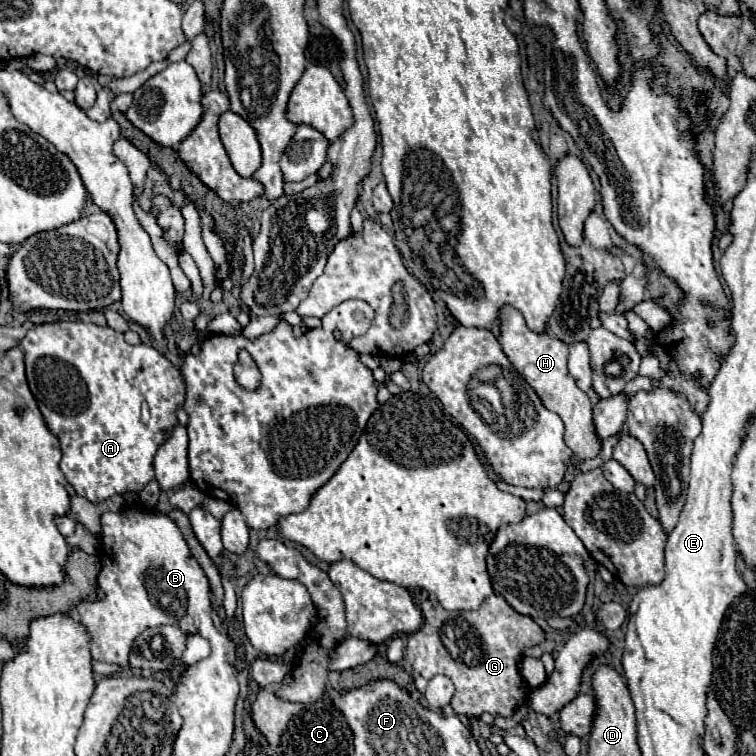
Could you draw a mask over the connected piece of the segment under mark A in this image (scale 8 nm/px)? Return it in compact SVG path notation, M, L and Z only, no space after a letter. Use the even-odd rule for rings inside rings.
M52 322L52 324L40 324L40 326L34 326L26 332L24 340L22 340L22 348L24 348L24 360L26 360L26 378L28 378L28 384L30 384L30 390L34 394L34 398L38 400L38 408L46 420L46 426L48 430L58 436L60 440L60 448L62 448L62 462L60 462L60 470L62 474L66 476L66 480L74 486L76 494L92 500L92 502L102 502L106 500L108 496L114 496L114 494L124 494L124 492L140 492L152 478L154 478L154 468L152 468L152 460L154 460L154 454L158 450L158 446L166 440L170 428L178 422L176 418L176 408L180 404L184 404L184 398L186 398L186 380L184 376L180 374L180 370L166 358L162 356L154 346L146 346L146 344L138 344L138 346L132 346L124 340L124 334L122 332L116 332L112 330L110 326L102 328L102 326L96 326L96 324L84 324L84 322ZM142 408L148 408L150 412L150 418L148 422L142 420Z

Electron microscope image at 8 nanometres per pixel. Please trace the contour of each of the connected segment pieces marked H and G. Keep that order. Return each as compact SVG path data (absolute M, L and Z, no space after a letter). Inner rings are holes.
M502 306L502 310L500 310L498 342L504 350L504 354L508 356L508 360L518 370L518 374L522 374L524 380L536 390L542 404L562 418L562 422L566 426L564 440L566 440L568 448L572 448L574 456L580 460L594 458L600 452L600 440L598 440L598 436L594 432L594 424L592 424L592 404L590 404L590 398L586 396L586 392L582 392L576 386L576 380L572 380L572 376L568 374L568 368L566 368L568 346L562 340L552 338L546 330L540 334L532 332L524 322L522 312L518 312L514 306Z
M490 594L478 610L446 612L438 602L426 600L420 604L424 624L408 636L406 656L412 668L426 680L444 674L456 686L450 702L460 716L480 716L484 712L510 716L528 696L528 684L518 672L522 650L544 642L542 628L524 614L518 614L502 596Z

